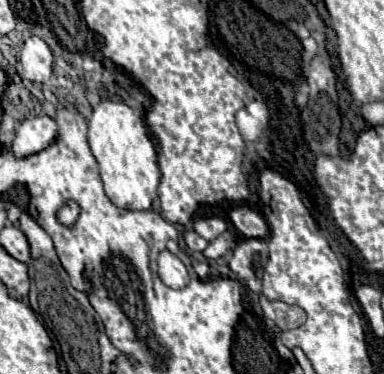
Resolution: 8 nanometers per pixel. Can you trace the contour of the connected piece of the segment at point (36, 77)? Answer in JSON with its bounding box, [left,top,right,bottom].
[19,36,53,82]

